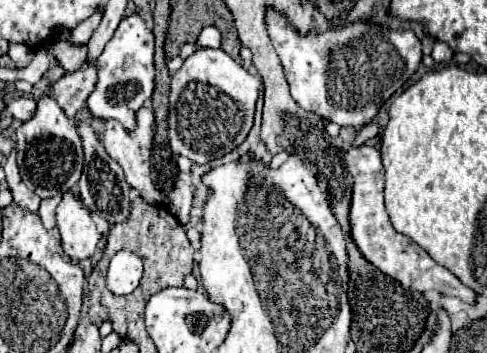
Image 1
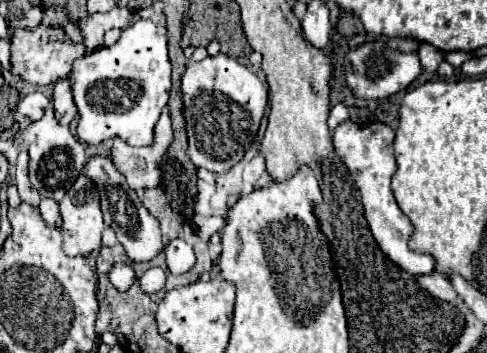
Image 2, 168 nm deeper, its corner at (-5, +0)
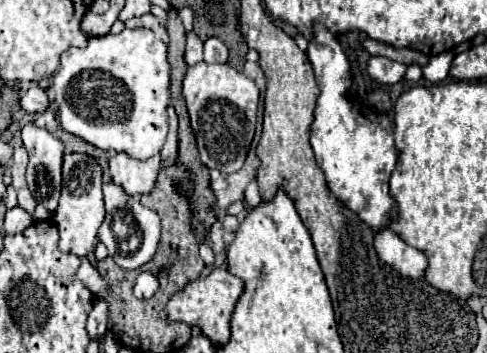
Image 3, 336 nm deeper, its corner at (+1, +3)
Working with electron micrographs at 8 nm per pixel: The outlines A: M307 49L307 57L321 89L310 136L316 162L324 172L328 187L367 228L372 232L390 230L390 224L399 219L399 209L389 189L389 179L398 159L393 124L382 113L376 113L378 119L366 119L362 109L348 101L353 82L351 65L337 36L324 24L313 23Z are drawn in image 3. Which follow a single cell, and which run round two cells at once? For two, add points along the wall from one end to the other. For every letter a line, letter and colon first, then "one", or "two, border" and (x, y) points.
A: one

